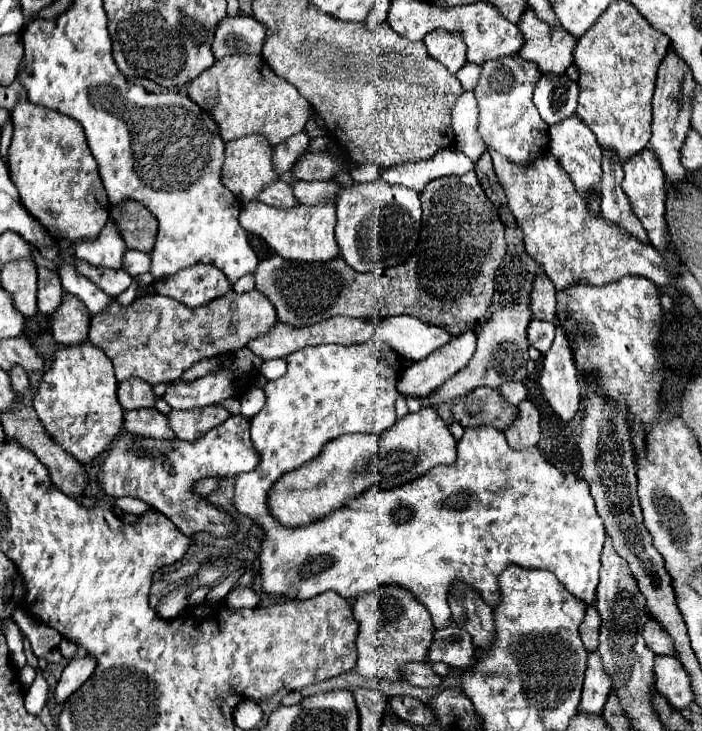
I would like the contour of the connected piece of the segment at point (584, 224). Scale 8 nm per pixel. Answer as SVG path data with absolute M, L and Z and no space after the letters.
M489 150L489 154L493 158L497 182L503 186L509 208L523 230L525 252L543 266L557 290L567 290L573 284L603 286L625 274L645 276L657 286L671 282L663 256L651 244L623 234L619 226L611 226L601 214L599 218L587 214L585 198L577 194L567 172L551 154L535 158L531 166L519 166L495 154L495 150Z

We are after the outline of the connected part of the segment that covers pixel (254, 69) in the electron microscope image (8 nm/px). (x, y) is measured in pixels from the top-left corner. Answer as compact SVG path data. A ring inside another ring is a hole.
M235 54L215 62L199 78L191 80L185 92L217 120L225 142L259 132L277 146L289 136L301 132L313 114L311 104L299 94L299 90L285 78L279 78L261 56L253 54Z

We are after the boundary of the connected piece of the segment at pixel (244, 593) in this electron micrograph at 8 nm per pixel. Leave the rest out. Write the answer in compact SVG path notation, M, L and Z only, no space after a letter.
M239 588L239 590L233 590L225 596L227 600L227 606L231 610L239 610L239 608L255 608L259 606L261 598L251 590L251 588Z

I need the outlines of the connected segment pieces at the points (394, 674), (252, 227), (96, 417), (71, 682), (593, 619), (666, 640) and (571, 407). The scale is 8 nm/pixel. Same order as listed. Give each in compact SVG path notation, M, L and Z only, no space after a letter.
M381 586L379 590L373 590L371 594L361 594L359 598L353 600L353 616L359 624L357 632L357 664L355 672L365 676L365 678L381 678L387 682L399 682L403 680L403 666L407 662L423 662L427 660L427 650L433 642L433 632L435 626L431 622L431 614L427 614L427 608L409 592L403 590L401 586Z
M263 202L243 204L239 214L241 226L261 236L281 258L295 262L329 262L339 258L339 246L335 240L335 206L297 206L297 208L275 208Z
M91 342L57 350L51 368L41 378L33 408L49 436L81 464L103 456L123 428L125 410L119 406L117 384L111 360Z
M87 654L87 656L75 656L67 668L63 670L57 690L55 690L55 700L57 702L65 702L95 670L95 656Z
M595 604L587 608L585 618L579 626L579 634L581 640L585 644L587 650L597 650L597 640L599 640L599 626L601 626L601 618L599 618L599 610L595 610Z
M647 620L643 626L643 638L655 654L675 656L675 642L671 642L671 636L655 620Z
M557 328L551 350L543 356L539 384L549 406L561 416L561 420L571 420L579 410L581 376L575 368L569 340L561 328Z

